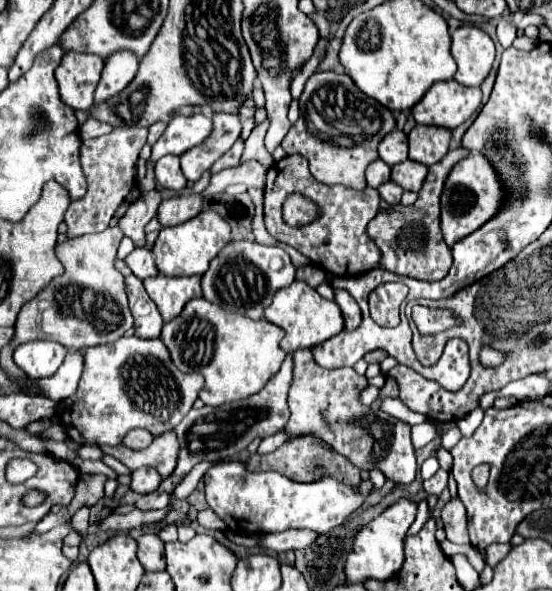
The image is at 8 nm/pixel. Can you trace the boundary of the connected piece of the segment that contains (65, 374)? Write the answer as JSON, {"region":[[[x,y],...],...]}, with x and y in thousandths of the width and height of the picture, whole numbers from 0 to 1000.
{"region":[[[123,596],[120,613],[109,619],[105,633],[91,636],[87,643],[58,643],[87,673],[94,677],[116,677],[130,670],[141,657],[145,636],[152,623],[152,602],[145,596]]]}

